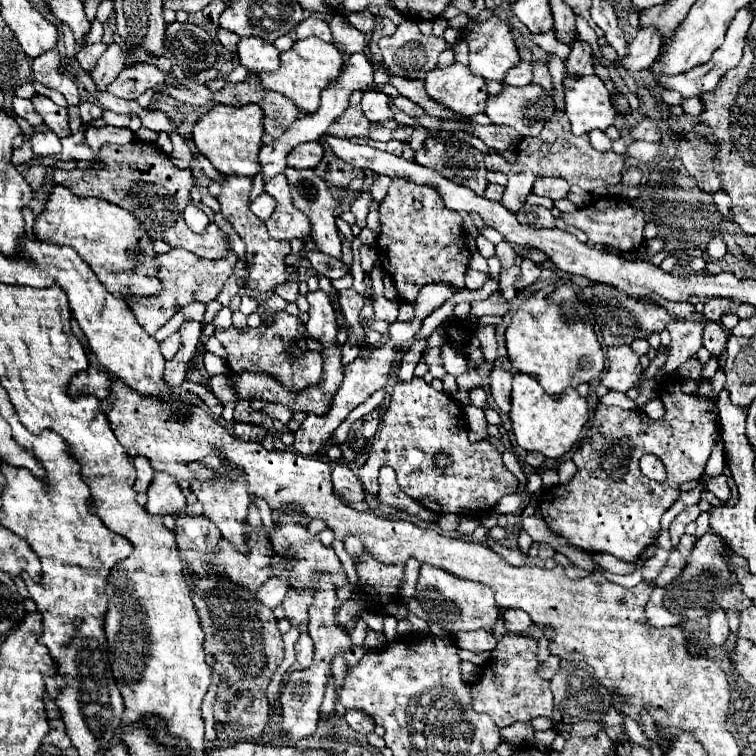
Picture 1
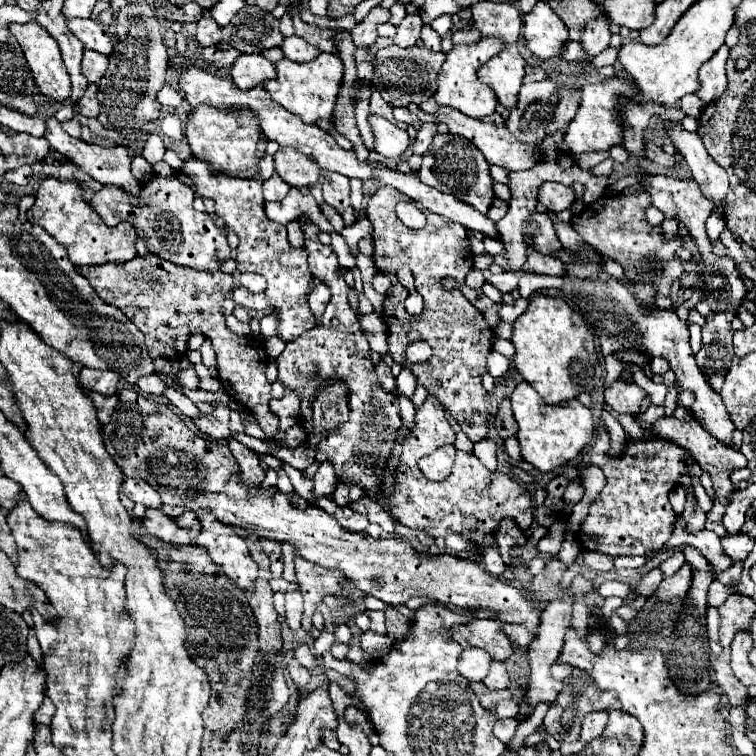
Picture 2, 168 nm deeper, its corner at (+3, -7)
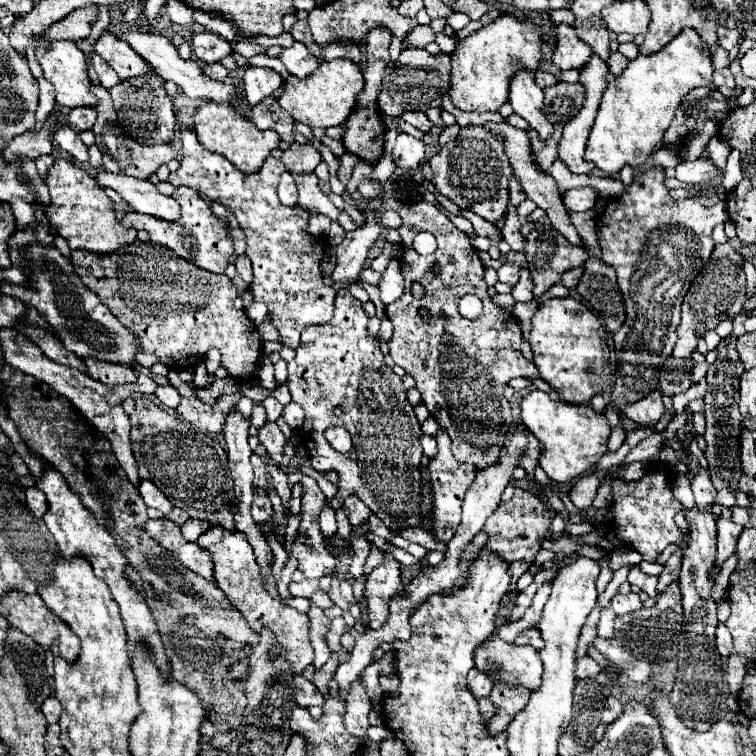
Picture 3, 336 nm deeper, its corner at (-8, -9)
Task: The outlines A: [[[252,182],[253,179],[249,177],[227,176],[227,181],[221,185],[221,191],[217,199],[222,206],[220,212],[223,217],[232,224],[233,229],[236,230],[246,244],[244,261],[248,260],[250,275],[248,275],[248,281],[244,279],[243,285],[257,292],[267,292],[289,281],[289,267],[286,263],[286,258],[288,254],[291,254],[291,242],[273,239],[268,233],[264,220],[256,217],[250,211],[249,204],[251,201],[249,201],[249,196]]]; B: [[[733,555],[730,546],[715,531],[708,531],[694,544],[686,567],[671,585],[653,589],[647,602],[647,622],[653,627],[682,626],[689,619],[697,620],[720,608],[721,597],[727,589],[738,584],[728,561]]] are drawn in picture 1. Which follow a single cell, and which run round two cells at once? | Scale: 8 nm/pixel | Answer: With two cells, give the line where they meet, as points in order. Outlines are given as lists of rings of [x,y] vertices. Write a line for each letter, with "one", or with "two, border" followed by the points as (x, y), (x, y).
A: one
B: two, border (665, 588), (663, 603), (673, 612), (683, 614), (688, 619)

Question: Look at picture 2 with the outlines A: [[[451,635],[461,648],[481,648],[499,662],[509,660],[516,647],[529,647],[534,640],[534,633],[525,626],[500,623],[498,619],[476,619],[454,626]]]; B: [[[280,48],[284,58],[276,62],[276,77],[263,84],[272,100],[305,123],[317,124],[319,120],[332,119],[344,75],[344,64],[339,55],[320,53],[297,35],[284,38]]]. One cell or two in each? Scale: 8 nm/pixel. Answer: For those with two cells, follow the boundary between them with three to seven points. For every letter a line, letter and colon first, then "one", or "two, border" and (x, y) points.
A: two, border (502, 623), (502, 631), (516, 646)
B: two, border (319, 52), (311, 60), (302, 63), (284, 58)

